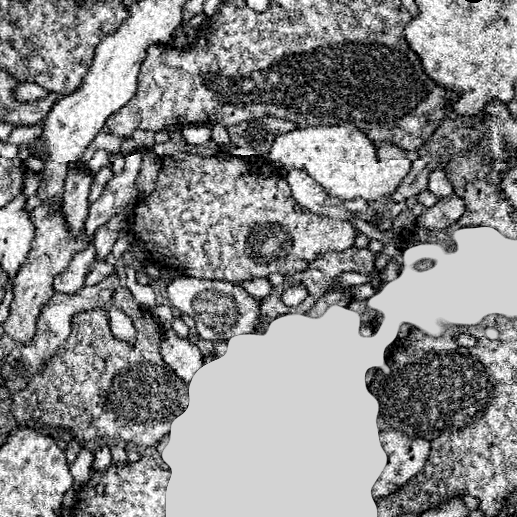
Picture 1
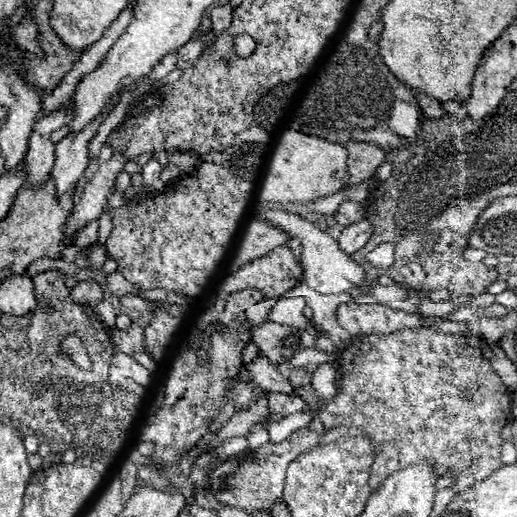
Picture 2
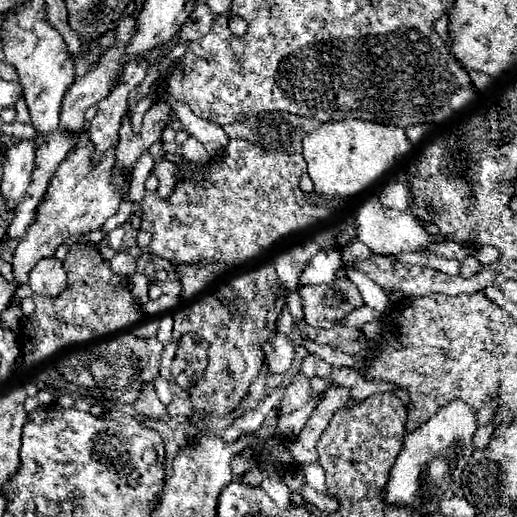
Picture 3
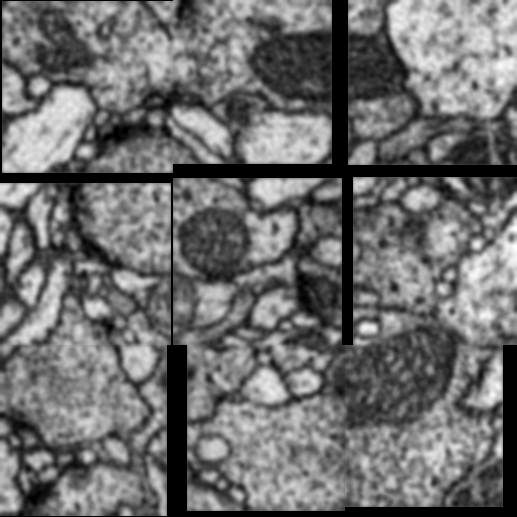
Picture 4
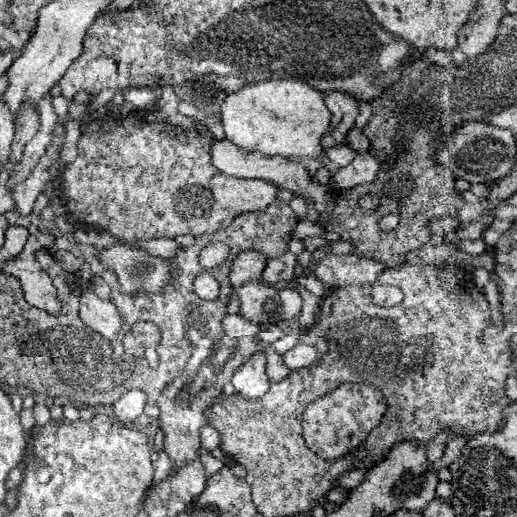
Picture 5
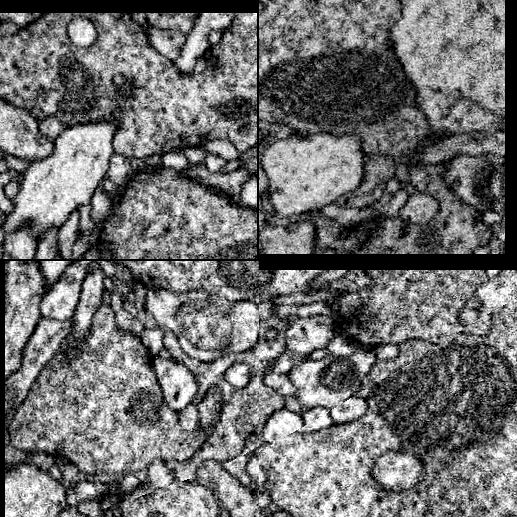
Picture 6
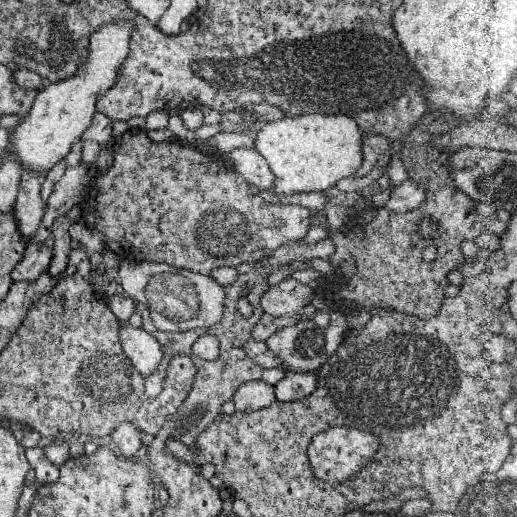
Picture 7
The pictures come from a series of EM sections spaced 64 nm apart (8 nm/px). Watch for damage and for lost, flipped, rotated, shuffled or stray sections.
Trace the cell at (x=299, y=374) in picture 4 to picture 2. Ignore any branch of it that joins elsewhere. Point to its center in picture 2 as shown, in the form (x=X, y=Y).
(x=285, y=405)

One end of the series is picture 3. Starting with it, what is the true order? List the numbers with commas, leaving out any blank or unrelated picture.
3, 2, 5, 1, 7, 6, 4

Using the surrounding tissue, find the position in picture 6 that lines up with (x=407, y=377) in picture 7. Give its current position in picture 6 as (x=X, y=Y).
(x=461, y=394)

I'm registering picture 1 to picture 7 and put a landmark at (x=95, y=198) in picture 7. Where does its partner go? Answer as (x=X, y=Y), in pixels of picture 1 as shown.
(x=137, y=210)

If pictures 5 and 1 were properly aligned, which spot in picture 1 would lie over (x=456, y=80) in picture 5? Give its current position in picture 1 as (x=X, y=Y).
(x=508, y=129)

